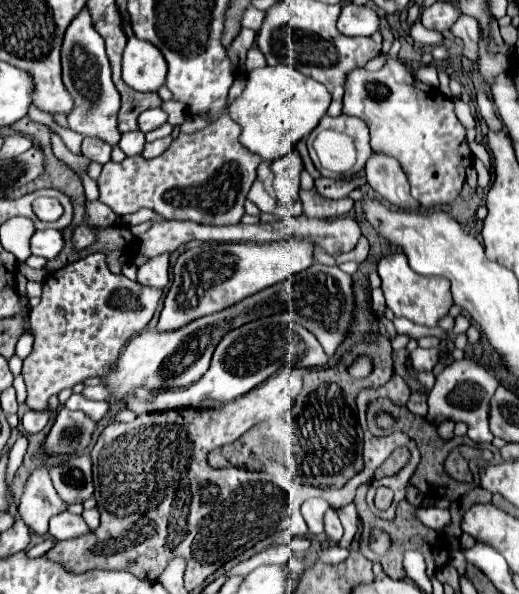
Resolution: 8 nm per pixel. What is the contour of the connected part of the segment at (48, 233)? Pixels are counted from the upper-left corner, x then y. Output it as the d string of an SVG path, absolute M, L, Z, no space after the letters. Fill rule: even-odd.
M36 230L32 236L32 254L44 256L48 260L56 258L64 248L64 236L60 230Z

